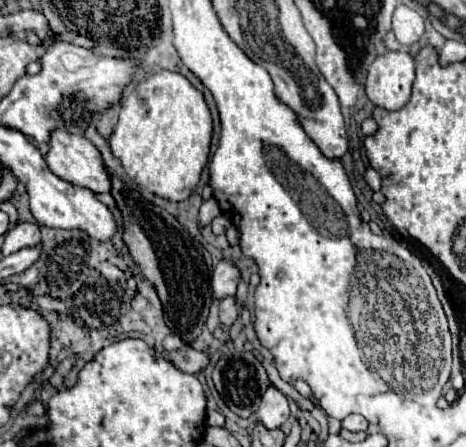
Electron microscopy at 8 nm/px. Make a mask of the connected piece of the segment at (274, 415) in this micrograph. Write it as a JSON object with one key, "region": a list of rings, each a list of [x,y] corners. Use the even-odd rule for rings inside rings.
{"region":[[[268,387],[262,395],[258,417],[266,429],[278,429],[290,417],[288,399],[278,389]]]}

